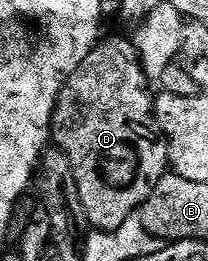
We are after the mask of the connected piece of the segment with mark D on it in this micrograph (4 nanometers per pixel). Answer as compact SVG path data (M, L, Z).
M130 37L106 38L96 42L89 56L81 60L81 68L69 76L51 117L51 138L54 145L69 156L83 205L82 217L86 225L96 231L121 228L121 224L138 211L149 192L153 192L153 188L157 188L159 181L169 172L167 137L155 119L155 98L151 94L153 86L142 68L138 50Z

